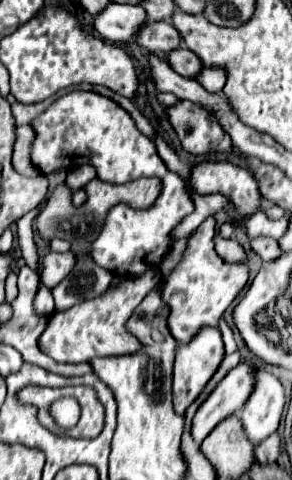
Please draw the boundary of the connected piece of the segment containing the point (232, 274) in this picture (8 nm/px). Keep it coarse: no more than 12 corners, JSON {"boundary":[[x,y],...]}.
{"boundary":[[199,225],[163,289],[169,329],[189,343],[217,327],[249,281]]}

